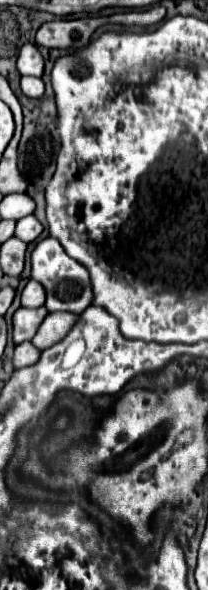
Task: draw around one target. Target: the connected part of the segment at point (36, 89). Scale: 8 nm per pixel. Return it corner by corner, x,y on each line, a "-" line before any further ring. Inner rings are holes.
22,77
22,91
26,97
42,97
44,83
38,77

